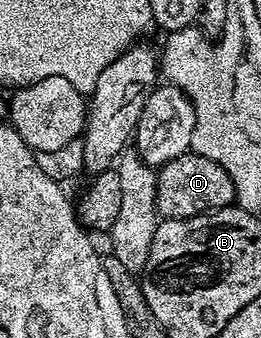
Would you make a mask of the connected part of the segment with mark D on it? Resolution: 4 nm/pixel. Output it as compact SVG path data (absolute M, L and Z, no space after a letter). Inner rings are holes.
M192 150L156 169L157 214L166 220L182 220L202 216L214 208L228 208L237 199L233 179L211 158L197 156Z

